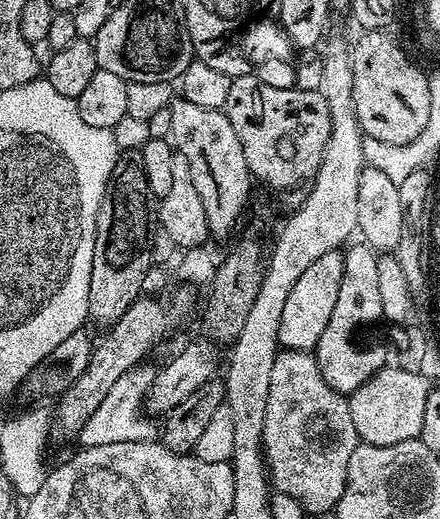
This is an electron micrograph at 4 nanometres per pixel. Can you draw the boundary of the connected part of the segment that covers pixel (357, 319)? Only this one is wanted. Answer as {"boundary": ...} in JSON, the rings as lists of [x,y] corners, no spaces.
{"boundary":[[[366,243],[358,244],[352,244],[346,250],[341,291],[337,294],[336,305],[333,306],[333,315],[329,315],[329,327],[325,327],[313,350],[315,361],[321,367],[321,375],[325,375],[325,383],[344,395],[361,387],[361,383],[365,383],[376,371],[388,364],[385,350],[358,349],[351,342],[362,325],[371,325],[383,316],[380,288],[377,287],[376,250]]]}

